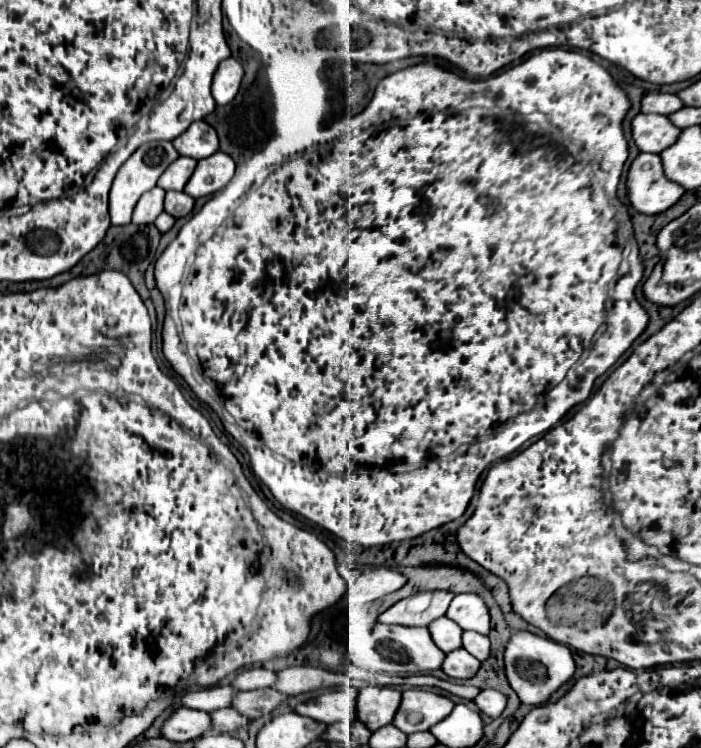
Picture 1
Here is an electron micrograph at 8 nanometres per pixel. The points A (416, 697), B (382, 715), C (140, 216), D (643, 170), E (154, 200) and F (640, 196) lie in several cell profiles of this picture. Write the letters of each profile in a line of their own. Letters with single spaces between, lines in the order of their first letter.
A
B
C E
D F

